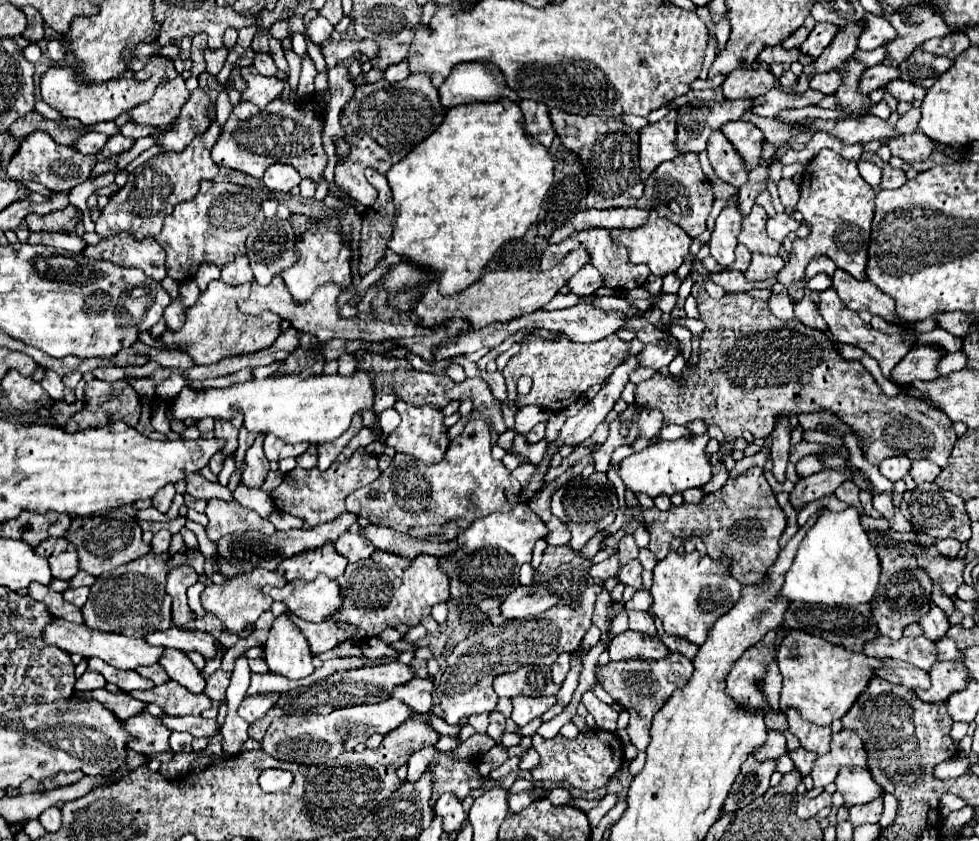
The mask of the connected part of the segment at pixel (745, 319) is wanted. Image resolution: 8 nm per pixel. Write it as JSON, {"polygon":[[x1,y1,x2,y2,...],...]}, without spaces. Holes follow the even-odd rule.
{"polygon":[[698,292,696,300,700,320,704,320,706,324,706,332,702,334,700,364,694,368,686,368,682,374,686,386,678,386,672,378,656,374,652,380,640,382,636,388,636,402,648,408,658,408,664,414,664,424,688,424,696,418,704,420,706,424,716,424,726,436,726,444,724,448,720,448,720,452,724,452,734,448,734,440,742,438,744,430,748,430,754,438,766,440,774,428,774,416,780,412,808,414,826,410,838,416,844,424,850,424,854,434,860,434,860,440,864,442,864,458,874,466,890,456,908,456,912,460,926,458,936,462,940,468,948,464,948,456,958,440,952,428,952,420,948,420,944,412,928,408,924,402,910,398,904,392,888,398,876,384,872,374,864,370,858,360,844,360,838,352,834,352,834,340,828,332,808,328,798,320,778,320,770,312,768,302,752,298,748,294,726,294,722,300,712,300,706,292],[720,374,724,374,724,392,720,390,720,386,708,384,708,378]]}

